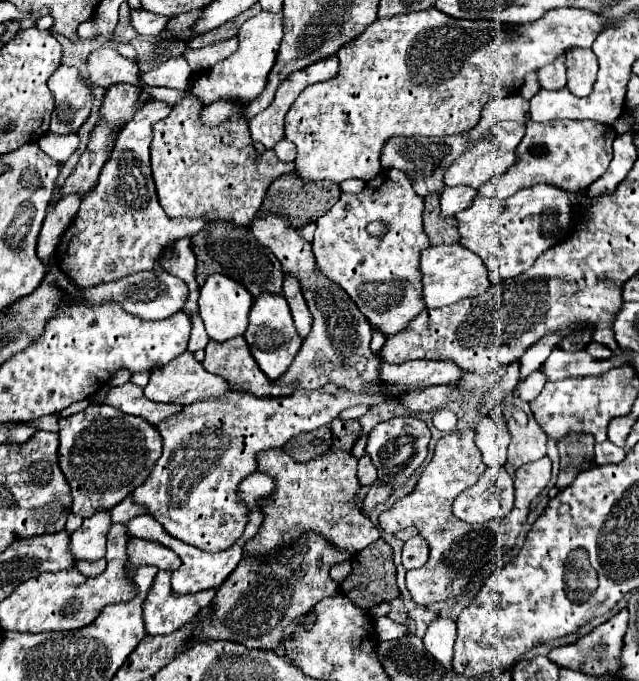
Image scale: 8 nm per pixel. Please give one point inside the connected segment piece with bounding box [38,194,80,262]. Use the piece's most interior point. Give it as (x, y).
(63, 211)

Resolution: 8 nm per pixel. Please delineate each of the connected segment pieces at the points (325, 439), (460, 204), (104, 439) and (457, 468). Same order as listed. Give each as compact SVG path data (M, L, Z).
M322 426L314 432L298 434L284 444L284 452L292 456L296 462L310 462L314 458L324 456L332 446L332 430L330 426Z
M448 186L440 196L440 208L444 216L454 216L462 208L468 208L476 198L476 190L470 186Z
M90 404L86 410L78 414L60 418L58 424L60 424L60 446L58 446L60 468L72 490L72 514L82 518L90 518L96 512L106 512L114 508L134 488L142 486L162 452L162 436L152 424L148 424L140 416L118 412L114 406L108 404Z
M460 430L450 436L444 436L442 440L438 440L434 458L424 468L414 492L398 500L390 510L380 514L380 528L384 532L396 534L401 531L401 526L416 526L418 534L430 546L428 562L422 568L410 570L406 574L406 588L416 606L428 608L430 604L446 602L448 598L460 596L466 590L470 576L482 570L482 566L488 564L494 556L510 550L516 544L522 524L528 518L528 508L532 498L536 498L550 480L550 458L544 456L536 462L522 466L516 472L514 476L516 504L508 516L490 520L486 524L468 524L454 518L450 506L446 506L446 498L456 498L462 491L476 484L479 477L486 472L486 468L488 466L482 462L480 448L476 446L474 430Z

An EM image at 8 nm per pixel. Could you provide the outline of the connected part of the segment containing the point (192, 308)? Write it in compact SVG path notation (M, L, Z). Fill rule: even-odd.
M182 238L178 242L172 244L172 248L166 248L166 252L162 252L160 256L160 266L164 272L178 276L180 280L186 282L188 286L188 300L182 306L182 312L186 316L198 316L198 296L200 296L200 286L196 282L196 256L192 250L192 242L190 238Z

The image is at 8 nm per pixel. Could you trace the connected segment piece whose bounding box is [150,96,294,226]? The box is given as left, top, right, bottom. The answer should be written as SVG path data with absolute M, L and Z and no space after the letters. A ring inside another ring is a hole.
M186 96L172 108L166 120L154 124L152 138L152 176L156 182L158 198L168 216L202 216L206 222L232 222L248 226L266 194L272 180L292 172L294 164L280 162L272 150L254 158L248 124L238 114L234 120L206 132L198 124L202 104Z

